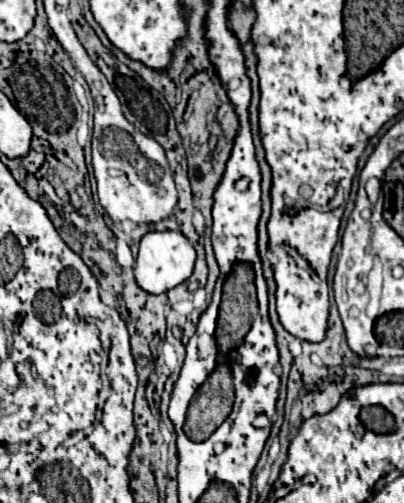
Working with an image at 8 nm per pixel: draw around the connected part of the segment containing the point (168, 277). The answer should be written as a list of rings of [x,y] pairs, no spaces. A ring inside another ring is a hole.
[[[151,231],[143,235],[139,243],[139,253],[135,259],[135,279],[141,289],[157,295],[189,279],[189,275],[193,273],[193,265],[195,265],[195,249],[181,231]]]

